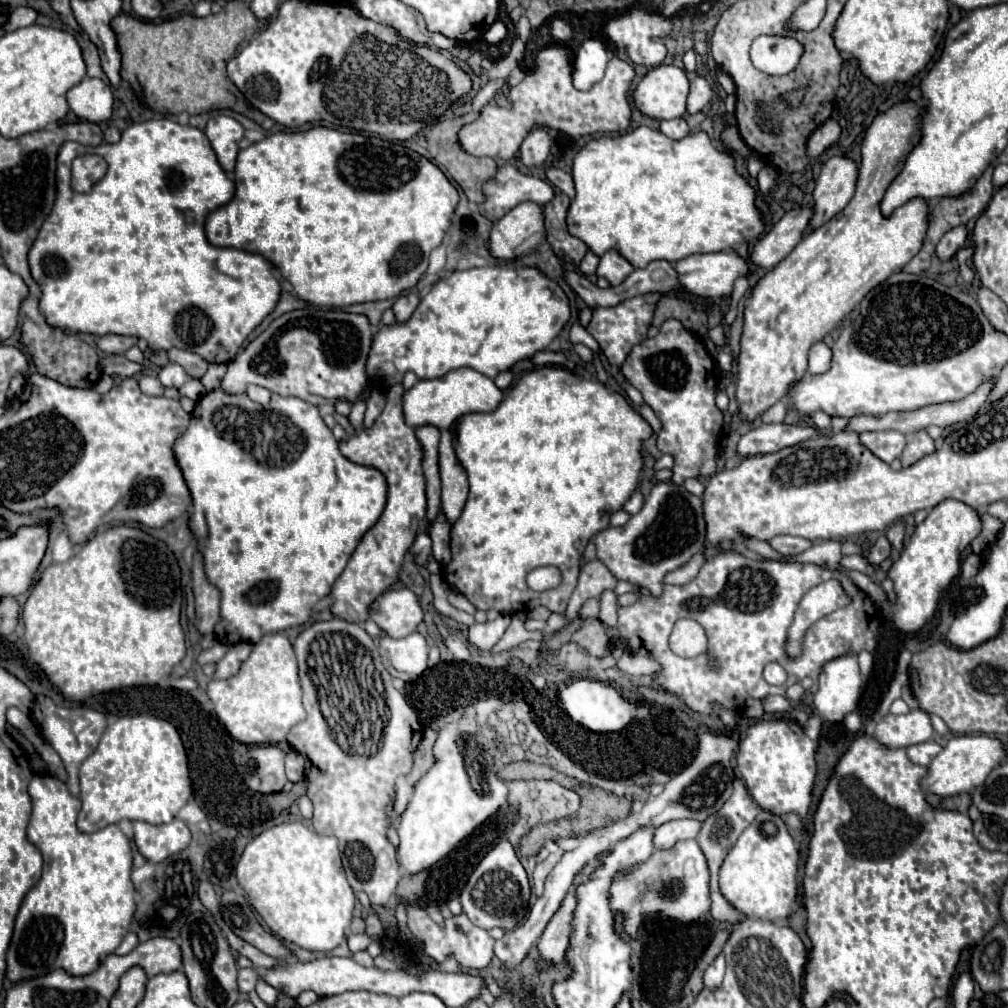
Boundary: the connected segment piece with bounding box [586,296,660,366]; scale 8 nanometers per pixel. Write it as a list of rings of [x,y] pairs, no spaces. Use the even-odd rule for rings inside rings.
[[[636,296],[632,300],[624,300],[624,304],[618,304],[616,308],[594,308],[592,322],[588,324],[588,332],[596,338],[600,344],[600,350],[604,352],[606,360],[612,366],[622,366],[628,352],[632,350],[632,344],[638,344],[646,338],[646,330],[652,320],[652,310],[656,306],[660,296]]]

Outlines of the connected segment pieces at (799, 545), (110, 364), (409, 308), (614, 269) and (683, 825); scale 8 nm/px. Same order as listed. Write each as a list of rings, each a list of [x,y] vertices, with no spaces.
[[[774,536],[770,540],[770,544],[780,554],[800,554],[800,552],[808,550],[814,542],[810,542],[806,538],[796,538],[796,536]]]
[[[108,354],[100,360],[100,370],[104,374],[116,374],[116,376],[122,376],[122,378],[138,374],[140,368],[142,368],[140,364],[126,360],[126,356],[122,356],[122,354]]]
[[[414,292],[400,296],[400,298],[394,302],[394,306],[392,306],[394,316],[396,316],[396,322],[406,322],[406,320],[412,316],[412,312],[416,310],[418,302],[420,302],[420,298],[418,298],[418,294],[414,294]]]
[[[608,250],[608,252],[600,258],[600,264],[598,264],[596,274],[608,278],[610,284],[616,286],[616,284],[620,284],[632,270],[634,270],[634,266],[632,266],[618,250]]]
[[[684,818],[684,820],[670,820],[662,826],[656,828],[654,832],[654,846],[656,848],[672,848],[678,840],[686,838],[696,838],[700,832],[702,822],[694,818]]]

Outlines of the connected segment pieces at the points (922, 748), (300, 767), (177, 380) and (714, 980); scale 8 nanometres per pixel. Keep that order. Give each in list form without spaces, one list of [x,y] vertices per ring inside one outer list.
[[[928,740],[928,742],[922,742],[922,744],[908,746],[908,748],[906,748],[906,754],[908,754],[908,758],[910,758],[914,764],[928,766],[928,764],[932,762],[932,756],[936,756],[940,750],[942,750],[942,746],[940,746],[938,742]]]
[[[296,750],[286,754],[286,776],[290,782],[300,782],[304,778],[304,764],[306,760]]]
[[[166,364],[166,366],[160,370],[158,378],[160,378],[160,382],[162,382],[164,386],[172,386],[172,388],[180,388],[184,382],[190,380],[178,364]]]
[[[720,954],[720,956],[716,956],[716,960],[706,968],[706,972],[704,972],[704,984],[706,984],[708,988],[720,986],[720,980],[722,980],[722,976],[724,976],[724,968],[726,968],[726,960],[724,960],[724,956]]]

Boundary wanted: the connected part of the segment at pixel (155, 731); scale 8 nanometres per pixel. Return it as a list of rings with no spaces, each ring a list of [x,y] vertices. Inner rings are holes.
[[[152,714],[121,716],[106,728],[94,754],[80,766],[82,810],[78,828],[96,832],[124,818],[150,824],[172,822],[190,796],[188,758],[178,730],[168,720]]]

